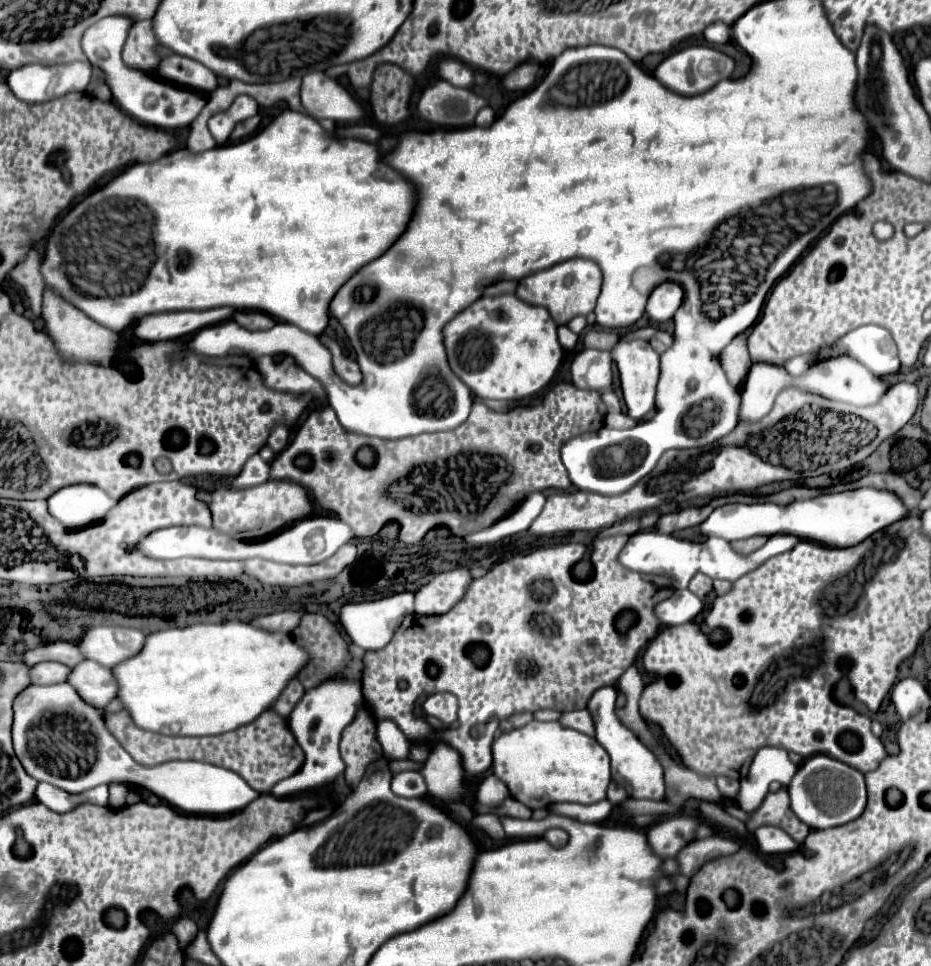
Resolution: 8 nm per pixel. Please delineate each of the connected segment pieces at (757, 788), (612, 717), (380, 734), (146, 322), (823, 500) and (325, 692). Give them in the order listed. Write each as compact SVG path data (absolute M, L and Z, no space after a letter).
M764 746L756 752L748 775L740 779L740 792L736 796L738 806L744 812L754 812L760 808L768 794L770 782L780 782L788 786L798 768L790 762L788 752L774 746Z
M606 686L606 688L600 688L598 692L594 692L594 696L588 702L588 708L596 722L596 740L610 754L610 760L612 760L612 780L616 778L628 790L628 794L632 798L662 800L666 788L662 766L650 749L639 738L636 738L636 734L618 720L616 712L614 712L616 699L617 689L614 686Z
M378 720L376 738L388 760L406 760L410 752L410 742L404 732L392 720Z
M214 308L214 310L194 310L194 312L162 312L150 314L136 322L134 334L142 342L158 342L158 340L174 340L204 326L212 326L230 318L232 308Z
M858 488L840 494L822 494L812 500L796 500L792 504L726 504L716 508L706 522L700 524L704 536L720 536L724 540L742 540L752 536L792 534L802 540L822 542L832 548L848 548L870 538L874 532L902 520L908 514L902 498L890 490Z
M332 680L330 684L322 684L322 688L314 688L314 692L304 694L304 698L292 710L288 724L296 742L306 754L306 762L302 766L302 772L298 772L298 776L280 780L272 788L274 796L282 794L280 798L286 798L286 796L310 792L312 788L330 786L344 772L344 760L340 758L338 742L342 730L350 724L350 720L354 720L358 704L362 704L362 692L356 680Z

